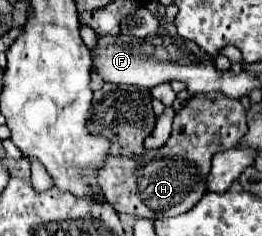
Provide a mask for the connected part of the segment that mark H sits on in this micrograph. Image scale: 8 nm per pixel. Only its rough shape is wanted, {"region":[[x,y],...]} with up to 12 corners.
{"region":[[196,94],[170,140],[108,156],[116,212],[170,218],[206,194],[216,152],[246,134],[240,100]]}

